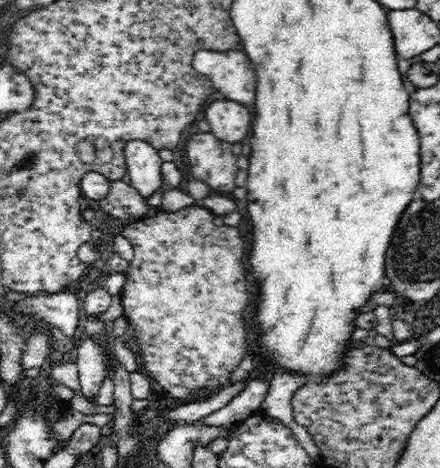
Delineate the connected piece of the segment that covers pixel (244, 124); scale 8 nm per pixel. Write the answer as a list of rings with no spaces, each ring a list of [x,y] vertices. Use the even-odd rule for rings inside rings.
[[[229,100],[215,101],[205,109],[205,119],[215,137],[227,143],[243,141],[251,131],[251,111]]]

